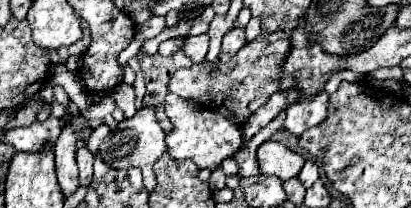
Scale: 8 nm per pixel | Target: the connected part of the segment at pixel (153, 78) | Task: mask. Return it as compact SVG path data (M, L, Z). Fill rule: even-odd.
M140 51L138 59L146 81L146 103L156 103L156 107L162 105L162 97L168 93L168 81L174 75L174 71L192 65L192 61L184 55L184 51L178 51L170 57L144 55Z

